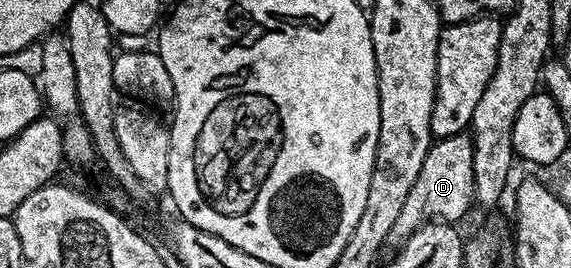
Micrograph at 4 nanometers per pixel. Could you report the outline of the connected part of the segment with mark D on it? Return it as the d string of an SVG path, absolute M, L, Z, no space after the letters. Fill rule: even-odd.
M463 132L434 140L427 151L427 159L423 159L423 171L419 171L419 179L415 179L415 187L411 187L411 195L407 195L407 203L403 203L399 219L395 219L395 227L391 227L389 241L405 242L420 225L430 219L457 223L469 208L474 208L474 187L472 136Z

